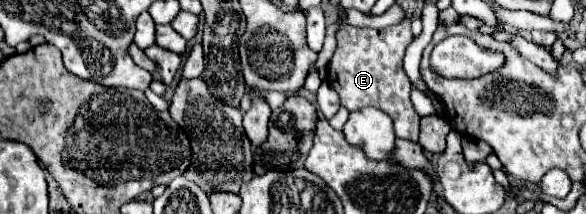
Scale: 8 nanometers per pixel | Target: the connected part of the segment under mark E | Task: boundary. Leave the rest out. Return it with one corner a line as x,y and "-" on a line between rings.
409,19
385,29
359,29
343,23
337,29
337,49
329,61
327,79
329,85
339,93
341,105
350,109
350,112
368,106
377,107
392,118
397,138
417,142
419,115
409,101
411,81
403,69
403,55
411,41
413,33

